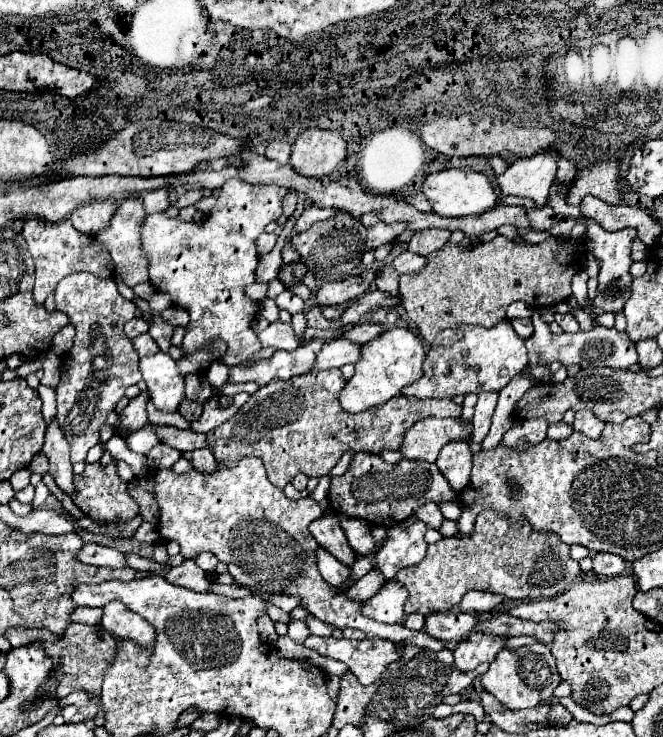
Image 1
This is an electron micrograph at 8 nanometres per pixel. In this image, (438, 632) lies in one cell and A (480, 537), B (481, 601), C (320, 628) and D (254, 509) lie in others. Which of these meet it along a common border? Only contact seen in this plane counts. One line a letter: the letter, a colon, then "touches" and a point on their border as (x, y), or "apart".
A: touches (437, 611)
B: touches (467, 612)
C: apart
D: touches (431, 635)

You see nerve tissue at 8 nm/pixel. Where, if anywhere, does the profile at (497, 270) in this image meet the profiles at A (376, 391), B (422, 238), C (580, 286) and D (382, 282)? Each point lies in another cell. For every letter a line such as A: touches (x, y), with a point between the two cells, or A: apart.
A: touches (419, 336)
B: touches (436, 249)
C: touches (572, 280)
D: touches (398, 283)

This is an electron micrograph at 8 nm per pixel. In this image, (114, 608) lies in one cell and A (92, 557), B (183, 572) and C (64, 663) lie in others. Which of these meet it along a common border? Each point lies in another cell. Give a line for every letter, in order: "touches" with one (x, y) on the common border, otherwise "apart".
A: apart
B: apart
C: touches (107, 631)

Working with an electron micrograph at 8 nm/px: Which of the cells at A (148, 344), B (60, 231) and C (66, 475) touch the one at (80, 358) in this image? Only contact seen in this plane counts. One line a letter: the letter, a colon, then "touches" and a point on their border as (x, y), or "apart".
A: touches (135, 349)
B: touches (83, 271)
C: touches (66, 440)

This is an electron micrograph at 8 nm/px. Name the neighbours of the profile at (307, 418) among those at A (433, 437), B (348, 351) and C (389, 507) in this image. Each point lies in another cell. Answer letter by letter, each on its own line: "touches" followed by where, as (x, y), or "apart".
A: touches (423, 420)
B: touches (325, 369)
C: touches (367, 451)

